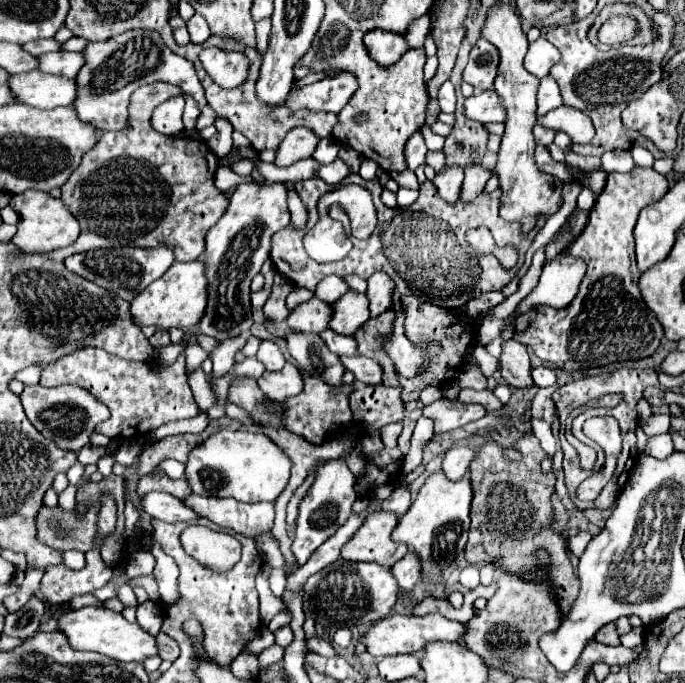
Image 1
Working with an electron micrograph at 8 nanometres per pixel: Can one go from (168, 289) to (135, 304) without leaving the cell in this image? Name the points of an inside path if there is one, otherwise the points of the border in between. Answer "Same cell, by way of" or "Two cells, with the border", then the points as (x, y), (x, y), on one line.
Same cell, by way of (166, 305)

